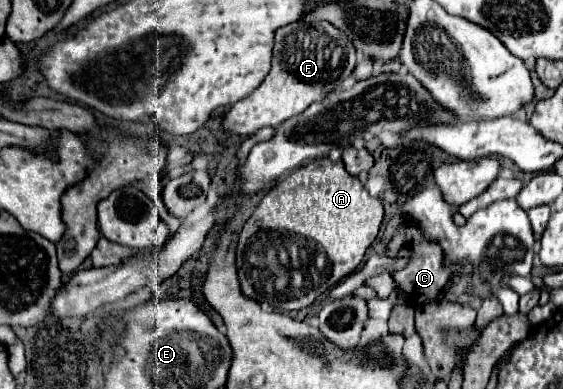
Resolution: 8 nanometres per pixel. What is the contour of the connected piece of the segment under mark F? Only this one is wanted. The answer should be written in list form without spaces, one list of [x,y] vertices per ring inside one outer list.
[[[291,22],[275,32],[271,70],[261,86],[245,100],[233,104],[223,116],[223,128],[237,136],[251,136],[265,126],[279,126],[281,122],[297,116],[313,102],[323,100],[339,82],[353,70],[355,46],[349,38],[329,22]]]

